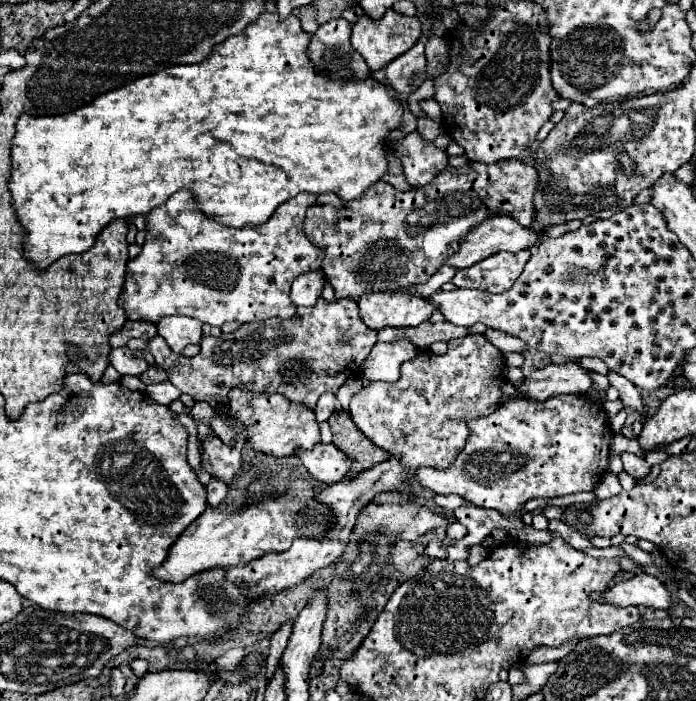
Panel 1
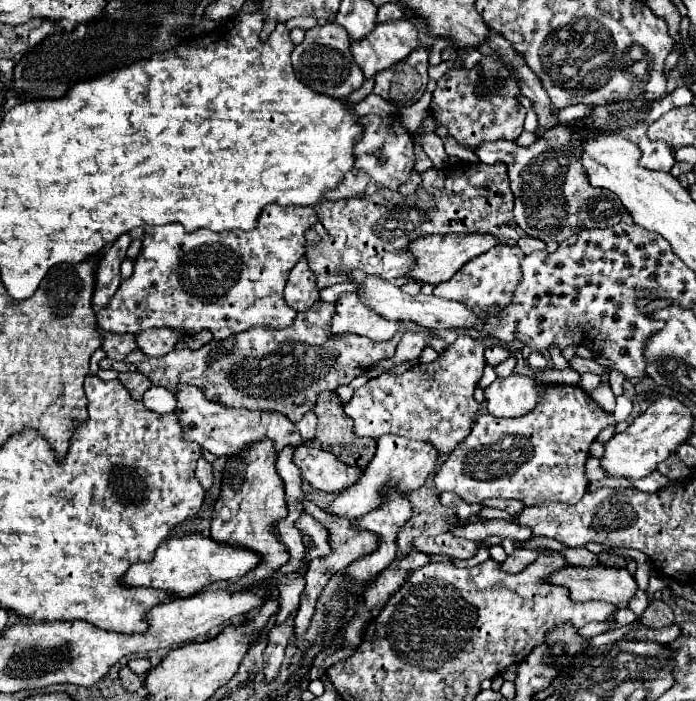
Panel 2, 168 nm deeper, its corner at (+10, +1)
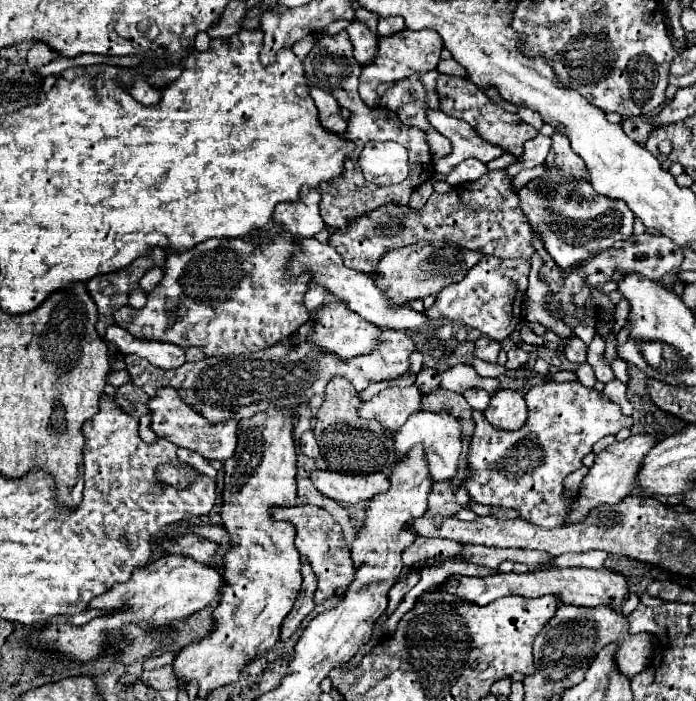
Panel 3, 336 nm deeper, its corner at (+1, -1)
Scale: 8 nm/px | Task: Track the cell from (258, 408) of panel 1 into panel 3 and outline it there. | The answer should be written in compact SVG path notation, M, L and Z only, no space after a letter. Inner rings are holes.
M174 387L160 389L158 395L154 399L150 399L148 405L150 405L150 413L152 413L152 431L158 437L164 437L178 447L196 451L206 459L226 461L234 455L236 445L238 445L238 421L236 419L218 421L218 423L206 421L206 417L202 417L200 413L194 413L194 409L182 401L182 397L178 395L178 391Z

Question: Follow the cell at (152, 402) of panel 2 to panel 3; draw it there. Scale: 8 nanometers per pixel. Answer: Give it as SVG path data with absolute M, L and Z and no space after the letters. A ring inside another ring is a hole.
M152 415L140 417L140 437L144 441L156 441L156 433L150 429L150 421L152 421Z

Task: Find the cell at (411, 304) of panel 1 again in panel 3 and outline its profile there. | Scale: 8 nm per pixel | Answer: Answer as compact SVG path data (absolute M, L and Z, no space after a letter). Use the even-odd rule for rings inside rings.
M334 301L334 303L324 305L316 313L316 327L314 327L310 339L314 339L314 343L320 349L336 353L342 359L350 359L350 357L358 357L364 353L372 353L380 345L380 335L382 335L380 327L372 325L370 321L362 319L358 313L350 311L344 301Z

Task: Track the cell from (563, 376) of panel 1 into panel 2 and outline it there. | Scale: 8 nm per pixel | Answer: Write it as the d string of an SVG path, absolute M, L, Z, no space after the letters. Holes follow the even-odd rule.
M509 375L507 379L495 379L485 389L487 411L495 417L521 417L533 409L541 387L535 379L525 375Z

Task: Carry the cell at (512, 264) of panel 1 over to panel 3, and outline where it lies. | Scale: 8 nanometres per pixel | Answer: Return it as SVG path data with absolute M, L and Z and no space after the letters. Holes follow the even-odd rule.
M484 255L470 273L454 285L442 289L436 295L436 303L426 309L430 317L446 317L468 327L478 329L480 333L502 341L522 323L522 305L528 289L528 273L530 261L528 259L500 259L494 255Z

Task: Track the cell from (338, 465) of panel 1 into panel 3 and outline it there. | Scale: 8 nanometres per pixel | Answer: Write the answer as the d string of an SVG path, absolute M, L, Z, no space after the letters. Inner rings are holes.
M316 469L312 471L312 483L322 495L352 505L390 489L388 475L382 471L370 475L348 475L330 469Z

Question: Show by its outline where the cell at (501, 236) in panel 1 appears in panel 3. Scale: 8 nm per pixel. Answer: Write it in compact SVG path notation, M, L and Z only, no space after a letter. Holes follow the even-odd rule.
M420 241L420 243L406 245L406 247L386 253L376 269L376 279L378 279L378 285L382 285L382 289L386 287L386 291L390 293L390 299L398 301L398 305L402 305L412 299L418 299L418 297L436 295L446 285L462 281L466 277L466 273L480 259L482 259L482 253L466 249L466 247L458 247L458 245L450 245L450 243Z

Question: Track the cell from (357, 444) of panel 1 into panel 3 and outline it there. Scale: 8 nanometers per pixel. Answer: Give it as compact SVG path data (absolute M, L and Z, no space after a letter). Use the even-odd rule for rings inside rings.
M334 377L334 381L326 385L324 403L318 411L314 425L314 435L322 449L322 455L314 461L316 469L334 469L350 475L364 475L374 471L386 471L396 463L394 435L376 421L362 421L356 415L356 407L360 403L360 395L346 379Z

